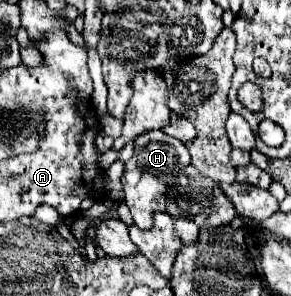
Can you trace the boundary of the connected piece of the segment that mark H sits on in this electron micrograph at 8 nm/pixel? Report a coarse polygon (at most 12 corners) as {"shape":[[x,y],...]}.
{"shape":[[161,130],[135,138],[121,176],[139,228],[165,212],[171,178],[189,166],[183,142]]}

